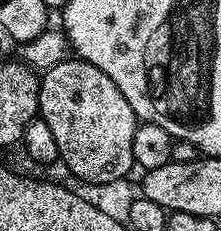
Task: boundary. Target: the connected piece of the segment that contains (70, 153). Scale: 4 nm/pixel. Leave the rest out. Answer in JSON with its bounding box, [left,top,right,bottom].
[39,58,137,184]

